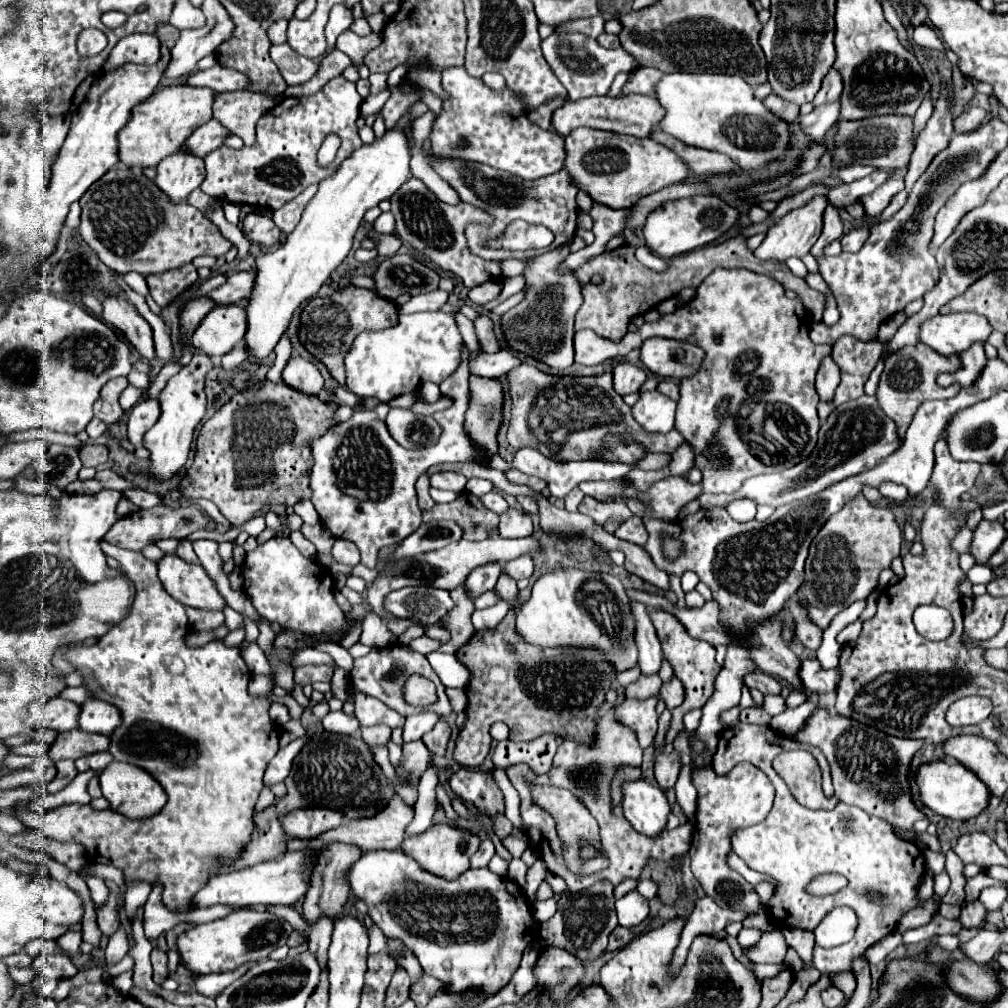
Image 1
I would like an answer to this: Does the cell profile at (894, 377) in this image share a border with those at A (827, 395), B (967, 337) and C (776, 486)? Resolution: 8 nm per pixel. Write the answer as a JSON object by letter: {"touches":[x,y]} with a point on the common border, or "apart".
{"A":"apart","B":{"touches":[936,351]},"C":{"touches":[888,416]}}

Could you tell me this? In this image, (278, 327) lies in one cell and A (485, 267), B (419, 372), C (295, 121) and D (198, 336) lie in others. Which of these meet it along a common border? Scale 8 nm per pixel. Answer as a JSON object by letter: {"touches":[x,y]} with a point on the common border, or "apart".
{"A":{"touches":[399,187]},"B":"apart","C":{"touches":[338,164]},"D":{"touches":[246,325]}}

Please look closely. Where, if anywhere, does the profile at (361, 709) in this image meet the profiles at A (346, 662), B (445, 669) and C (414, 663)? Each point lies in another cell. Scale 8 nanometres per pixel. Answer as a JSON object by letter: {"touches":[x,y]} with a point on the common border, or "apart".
{"A":"apart","B":"apart","C":{"touches":[380,701]}}

